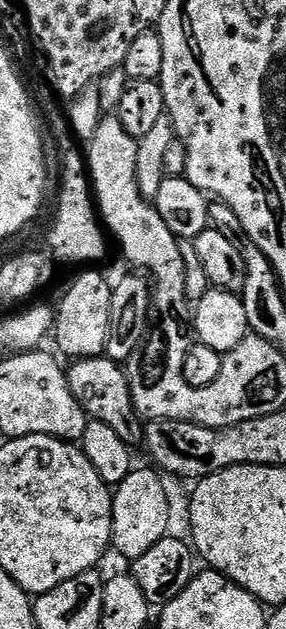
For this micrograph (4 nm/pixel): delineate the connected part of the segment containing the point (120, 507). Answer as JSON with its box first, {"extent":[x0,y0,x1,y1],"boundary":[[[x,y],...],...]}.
{"extent":[111,468,171,562],"boundary":[[[148,468],[140,472],[139,469],[131,471],[113,492],[111,543],[114,551],[119,551],[127,562],[134,562],[145,554],[145,550],[157,546],[157,542],[161,542],[170,529],[167,527],[171,524],[171,504],[167,501],[167,492],[159,481],[160,473]]]}

